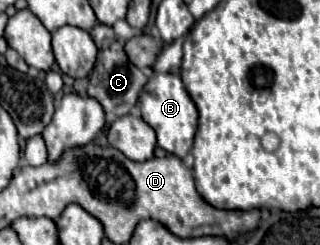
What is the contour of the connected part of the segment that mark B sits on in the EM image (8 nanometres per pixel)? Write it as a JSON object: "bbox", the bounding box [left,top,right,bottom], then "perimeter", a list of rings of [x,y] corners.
{"bbox":[141,73,197,159],"perimeter":[[[161,73],[151,77],[141,93],[141,117],[155,129],[157,145],[161,149],[181,159],[191,151],[197,133],[197,107],[191,101],[189,93],[185,91],[181,77],[173,73]]]}

